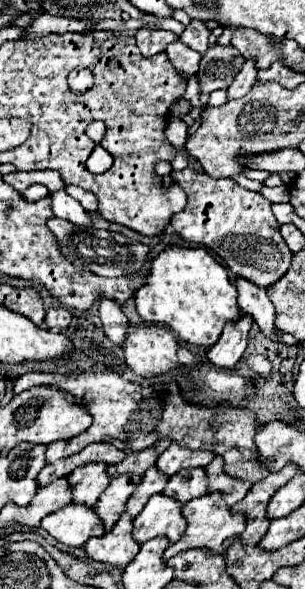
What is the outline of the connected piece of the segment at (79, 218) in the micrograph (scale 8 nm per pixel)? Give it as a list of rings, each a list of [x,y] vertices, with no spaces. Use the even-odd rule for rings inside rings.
[[[66,191],[52,193],[52,209],[54,209],[54,215],[60,219],[66,219],[66,221],[70,221],[78,227],[84,227],[84,229],[92,227],[90,215]]]

